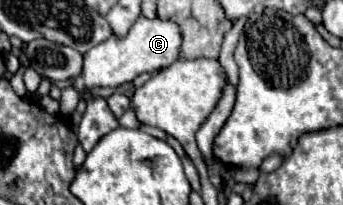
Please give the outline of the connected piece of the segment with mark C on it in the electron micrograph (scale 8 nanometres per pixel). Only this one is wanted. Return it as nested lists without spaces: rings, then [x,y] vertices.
[[[139,16],[139,20],[131,26],[129,34],[125,38],[111,36],[103,44],[91,48],[83,56],[83,72],[75,80],[77,90],[89,90],[95,86],[121,86],[125,82],[133,82],[135,76],[149,72],[155,74],[161,68],[167,68],[173,64],[181,54],[181,30],[173,20],[161,20],[161,18],[145,18]]]

